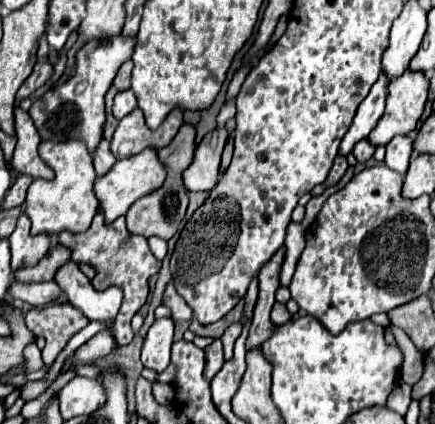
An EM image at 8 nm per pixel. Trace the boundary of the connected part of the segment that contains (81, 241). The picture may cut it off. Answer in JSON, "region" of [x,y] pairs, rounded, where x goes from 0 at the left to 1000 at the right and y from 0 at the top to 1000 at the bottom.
{"region":[[[225,491],[221,509],[216,509],[216,519],[198,547],[184,547],[184,552],[143,547],[138,575],[156,580],[166,590],[170,618],[198,618],[211,632],[221,632],[216,679],[234,684],[234,679],[248,679],[257,670],[280,679],[285,712],[280,712],[280,726],[276,726],[276,736],[257,764],[257,783],[262,783],[262,797],[276,816],[299,811],[308,797],[308,783],[299,774],[299,755],[331,722],[331,712],[340,703],[340,656],[363,646],[368,627],[372,627],[372,618],[363,608],[354,608],[354,599],[340,590],[336,561],[331,557],[303,557],[290,538],[285,509],[267,514],[257,528],[244,528],[239,505]]]}

